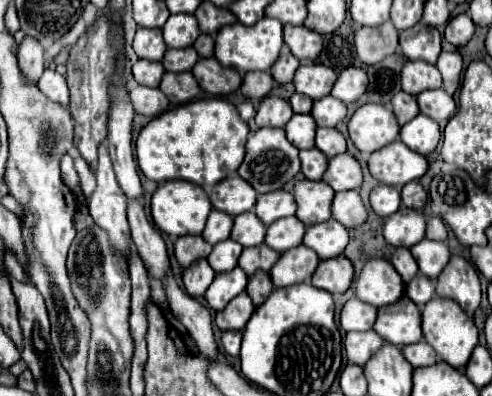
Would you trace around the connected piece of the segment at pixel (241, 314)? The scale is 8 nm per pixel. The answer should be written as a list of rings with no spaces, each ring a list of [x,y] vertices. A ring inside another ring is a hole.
[[[246,292],[238,294],[224,310],[216,312],[216,326],[220,330],[244,330],[252,312],[254,312],[254,306],[248,294]]]

